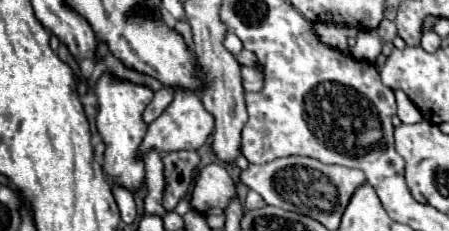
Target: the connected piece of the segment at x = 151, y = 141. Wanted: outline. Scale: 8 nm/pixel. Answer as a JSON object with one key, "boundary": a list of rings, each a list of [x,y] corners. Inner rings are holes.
{"boundary":[[[175,90],[175,98],[173,102],[167,106],[167,110],[149,124],[147,134],[137,150],[137,156],[143,158],[147,152],[157,150],[157,152],[173,152],[173,150],[199,150],[205,142],[207,136],[213,132],[213,116],[203,108],[203,104],[199,102],[199,94],[197,92],[187,92],[187,90]]]}

